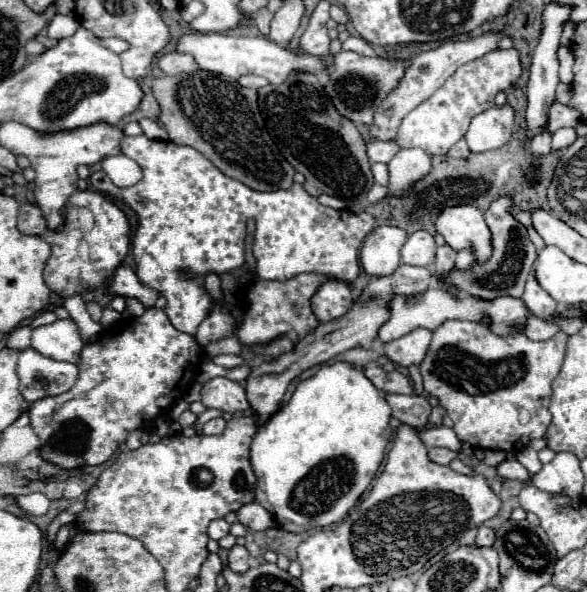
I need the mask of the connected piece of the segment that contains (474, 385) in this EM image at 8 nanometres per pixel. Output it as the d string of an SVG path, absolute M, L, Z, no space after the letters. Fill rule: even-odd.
M447 320L433 332L429 352L419 366L423 386L447 410L459 440L481 450L499 448L503 452L519 452L527 448L531 440L543 438L551 424L547 410L551 382L561 370L567 338L561 330L547 342L533 342L523 332L501 338L491 334L485 324ZM465 390L489 392L467 394ZM525 414L529 420L523 418Z

